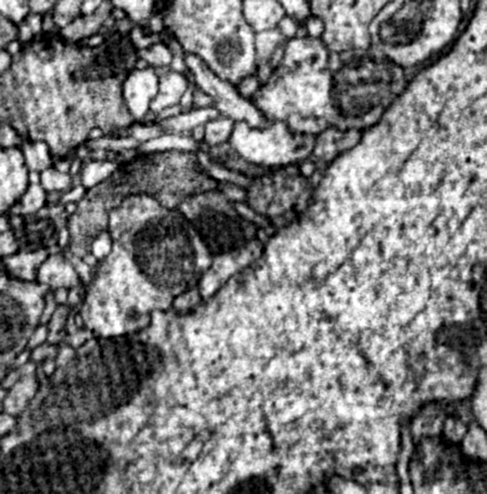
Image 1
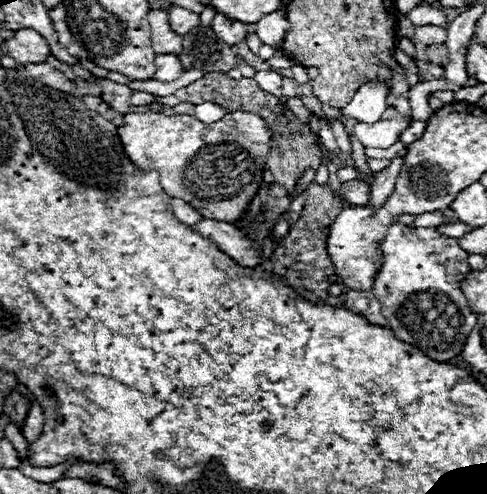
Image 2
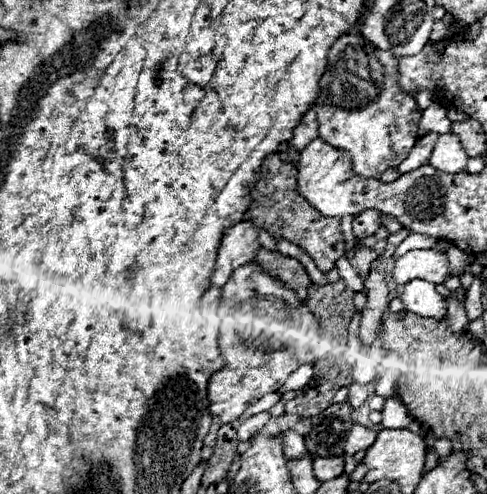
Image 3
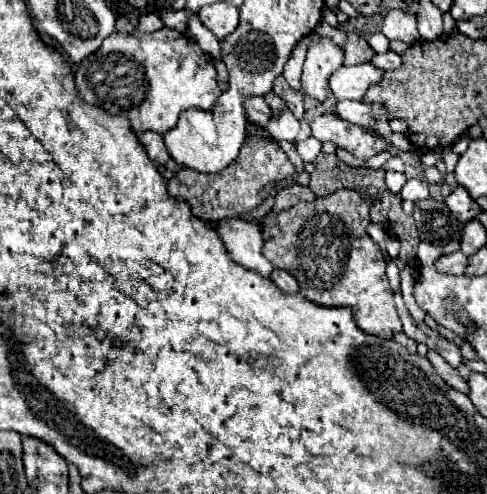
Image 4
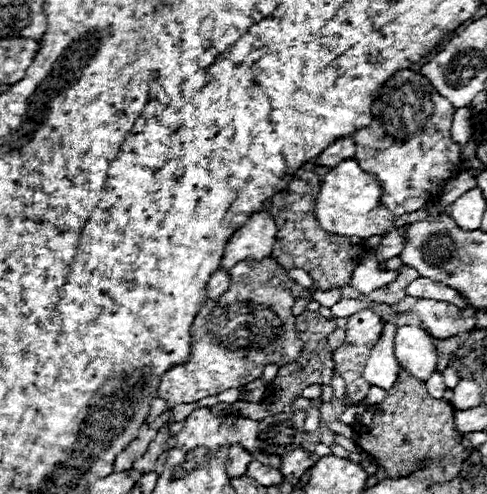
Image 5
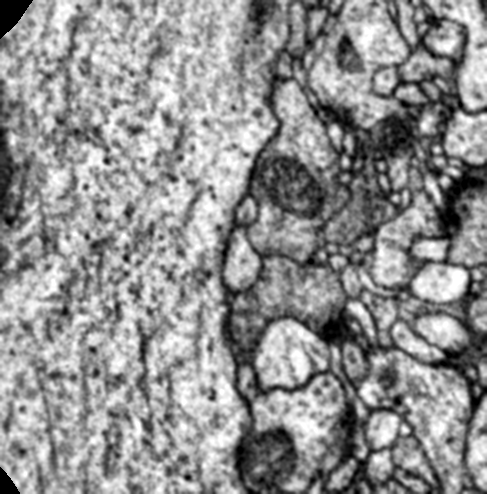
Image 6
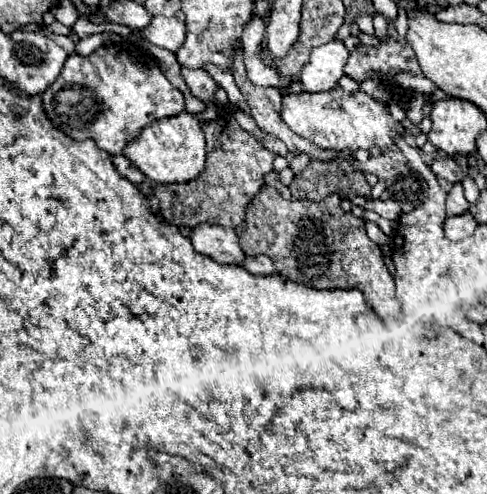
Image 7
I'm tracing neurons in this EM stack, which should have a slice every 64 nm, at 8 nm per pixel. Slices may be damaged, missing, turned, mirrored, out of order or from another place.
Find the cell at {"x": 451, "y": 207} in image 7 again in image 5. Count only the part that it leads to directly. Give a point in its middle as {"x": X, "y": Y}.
{"x": 265, "y": 476}

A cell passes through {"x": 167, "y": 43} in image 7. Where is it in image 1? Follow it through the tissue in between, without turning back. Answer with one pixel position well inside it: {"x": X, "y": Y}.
{"x": 264, "y": 13}

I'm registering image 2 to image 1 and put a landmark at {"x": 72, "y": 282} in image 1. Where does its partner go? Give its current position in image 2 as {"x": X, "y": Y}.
{"x": 163, "y": 92}

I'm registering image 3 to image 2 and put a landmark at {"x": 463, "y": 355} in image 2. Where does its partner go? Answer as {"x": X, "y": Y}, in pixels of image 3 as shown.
{"x": 361, "y": 35}

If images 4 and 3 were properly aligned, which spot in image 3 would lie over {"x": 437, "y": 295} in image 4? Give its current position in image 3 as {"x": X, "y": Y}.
{"x": 264, "y": 448}

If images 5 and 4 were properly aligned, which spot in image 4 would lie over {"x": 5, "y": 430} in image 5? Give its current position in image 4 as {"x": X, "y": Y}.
{"x": 414, "y": 493}

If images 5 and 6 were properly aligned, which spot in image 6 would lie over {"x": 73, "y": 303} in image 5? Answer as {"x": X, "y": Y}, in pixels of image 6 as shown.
{"x": 154, "y": 91}

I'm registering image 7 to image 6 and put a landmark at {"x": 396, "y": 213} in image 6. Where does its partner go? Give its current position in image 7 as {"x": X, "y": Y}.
{"x": 352, "y": 144}

